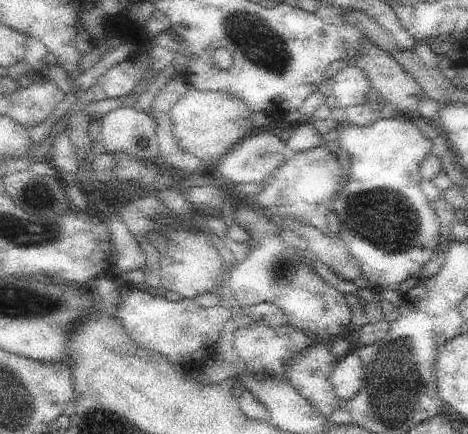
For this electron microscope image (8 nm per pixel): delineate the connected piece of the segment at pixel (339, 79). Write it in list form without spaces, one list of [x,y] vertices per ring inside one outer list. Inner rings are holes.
[[[348,66],[330,80],[332,93],[340,107],[365,104],[372,83],[359,66]]]

